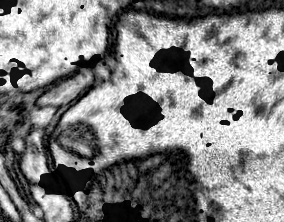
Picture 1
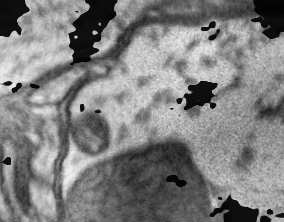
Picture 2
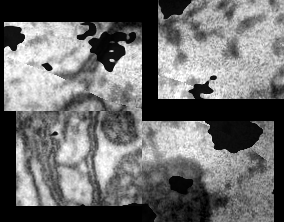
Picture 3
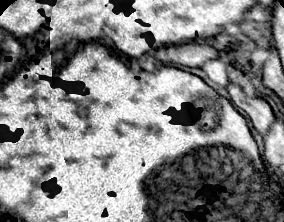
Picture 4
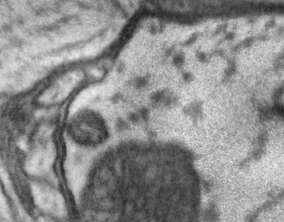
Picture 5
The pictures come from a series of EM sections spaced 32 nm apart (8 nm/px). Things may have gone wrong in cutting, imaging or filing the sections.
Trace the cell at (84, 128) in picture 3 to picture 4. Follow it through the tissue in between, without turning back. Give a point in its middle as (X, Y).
(261, 114)

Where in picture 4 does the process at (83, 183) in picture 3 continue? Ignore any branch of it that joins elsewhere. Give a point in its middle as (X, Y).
(277, 152)

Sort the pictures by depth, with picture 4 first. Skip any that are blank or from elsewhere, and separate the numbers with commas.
4, 1, 2, 5, 3

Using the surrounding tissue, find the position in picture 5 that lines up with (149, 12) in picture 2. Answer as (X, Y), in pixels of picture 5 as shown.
(149, 5)

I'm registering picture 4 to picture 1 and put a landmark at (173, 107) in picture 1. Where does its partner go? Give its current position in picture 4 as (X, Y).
(122, 138)

